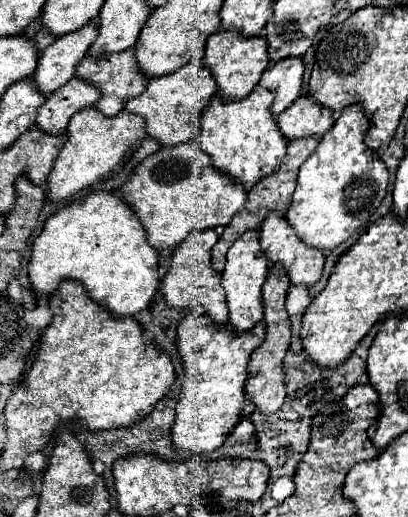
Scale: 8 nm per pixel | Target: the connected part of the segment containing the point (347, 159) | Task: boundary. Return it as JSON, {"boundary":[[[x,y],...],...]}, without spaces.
{"boundary":[[[348,106],[338,116],[332,130],[324,134],[312,156],[300,166],[286,220],[306,246],[334,250],[366,226],[372,212],[380,206],[388,186],[388,170],[380,156],[364,146],[366,130],[368,118],[362,108]]]}

